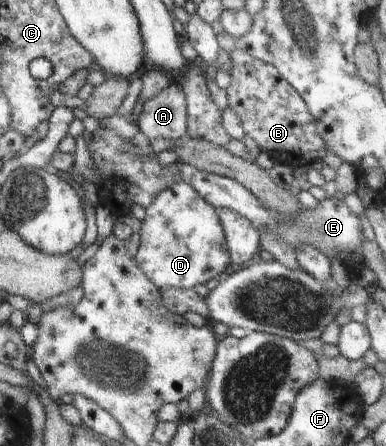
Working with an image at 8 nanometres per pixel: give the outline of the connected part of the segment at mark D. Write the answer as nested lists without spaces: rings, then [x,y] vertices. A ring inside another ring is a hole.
[[[178,182],[155,197],[155,200],[146,208],[146,218],[142,221],[138,235],[140,245],[134,254],[134,259],[145,276],[159,290],[167,287],[193,289],[198,284],[207,284],[212,278],[220,280],[229,271],[230,254],[216,209],[185,182]]]

